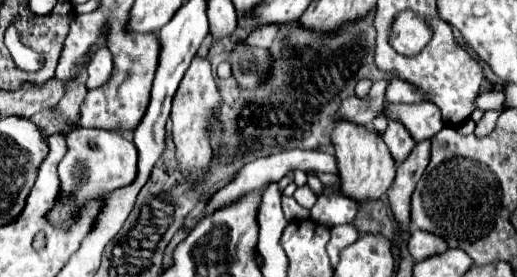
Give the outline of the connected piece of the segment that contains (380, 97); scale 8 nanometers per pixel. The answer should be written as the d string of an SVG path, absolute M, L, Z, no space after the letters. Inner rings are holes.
M379 80L371 86L371 90L365 98L361 98L361 100L359 100L359 96L347 98L347 102L341 102L337 116L351 120L355 124L369 126L373 122L373 118L379 114L379 110L385 106L387 86L389 86L389 80Z

